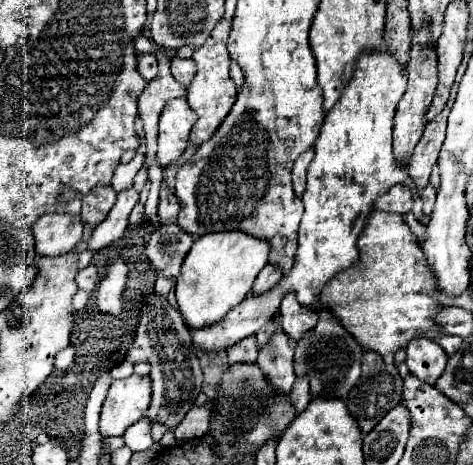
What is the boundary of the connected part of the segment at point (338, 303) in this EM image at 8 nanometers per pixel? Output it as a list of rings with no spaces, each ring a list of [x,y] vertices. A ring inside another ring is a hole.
[[[374,209],[358,239],[358,251],[358,263],[334,275],[320,291],[318,301],[324,309],[332,311],[362,349],[386,357],[406,347],[414,337],[442,333],[432,321],[432,315],[442,309],[432,299],[438,293],[432,269],[428,269],[416,237],[400,215]]]

